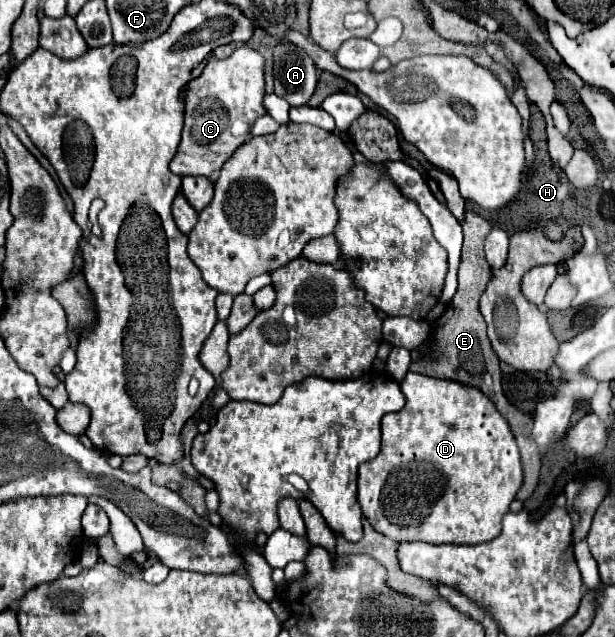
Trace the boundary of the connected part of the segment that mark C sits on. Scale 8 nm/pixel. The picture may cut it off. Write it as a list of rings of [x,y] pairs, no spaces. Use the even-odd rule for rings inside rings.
[[[242,46],[232,52],[230,58],[218,60],[212,58],[204,72],[188,84],[188,90],[184,94],[186,98],[186,116],[184,116],[184,130],[182,140],[178,146],[176,156],[170,162],[170,170],[178,176],[206,176],[216,178],[224,162],[236,152],[238,146],[242,146],[250,138],[250,128],[258,116],[266,114],[266,108],[262,106],[264,98],[264,58],[260,52]]]

